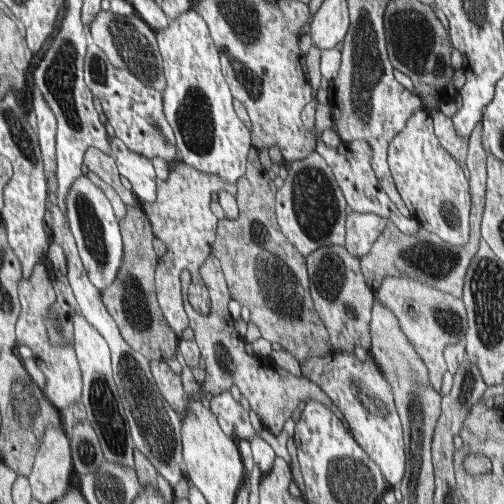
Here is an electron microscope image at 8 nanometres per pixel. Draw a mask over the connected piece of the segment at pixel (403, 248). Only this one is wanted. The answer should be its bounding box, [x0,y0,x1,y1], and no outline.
[359,203,485,298]

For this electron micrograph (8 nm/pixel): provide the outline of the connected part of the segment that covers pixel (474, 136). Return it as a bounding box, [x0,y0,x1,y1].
[467,120,486,192]

